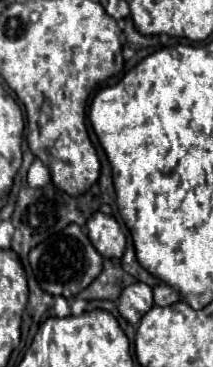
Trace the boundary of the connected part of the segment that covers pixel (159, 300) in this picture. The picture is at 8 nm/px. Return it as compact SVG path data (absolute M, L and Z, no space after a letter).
M157 285L153 289L153 297L155 297L155 305L159 305L159 307L173 305L179 301L179 293L175 289L171 289L169 285Z

